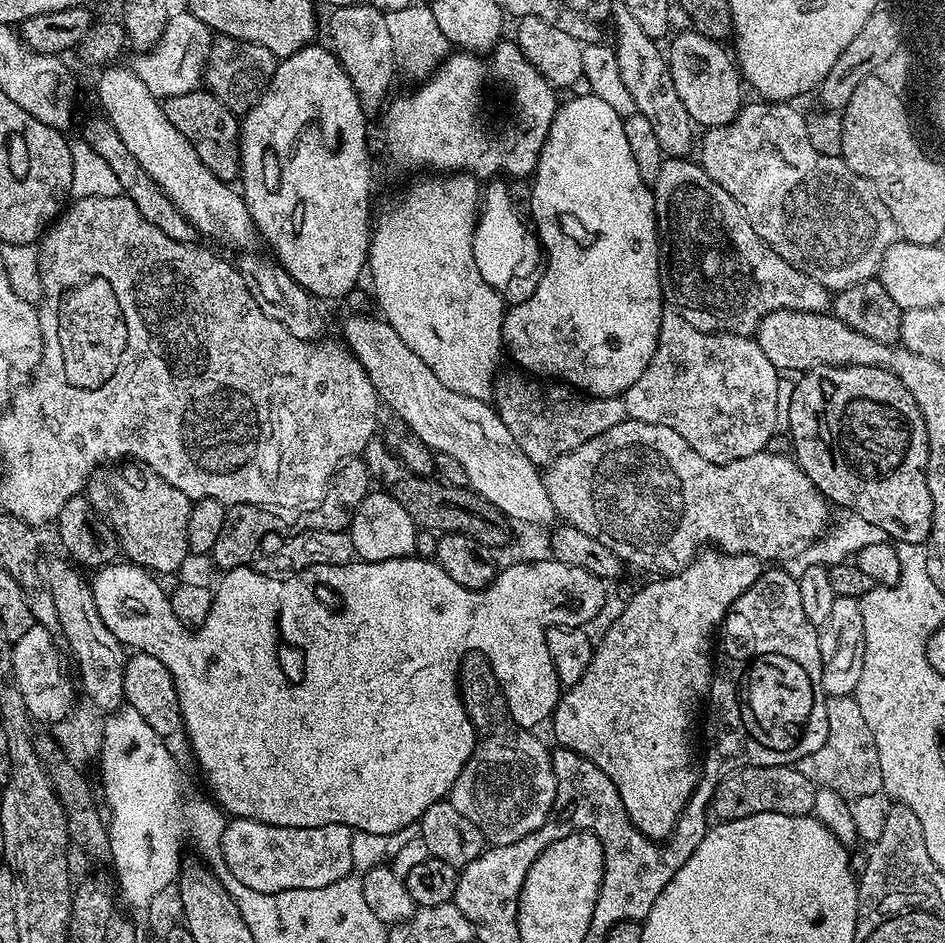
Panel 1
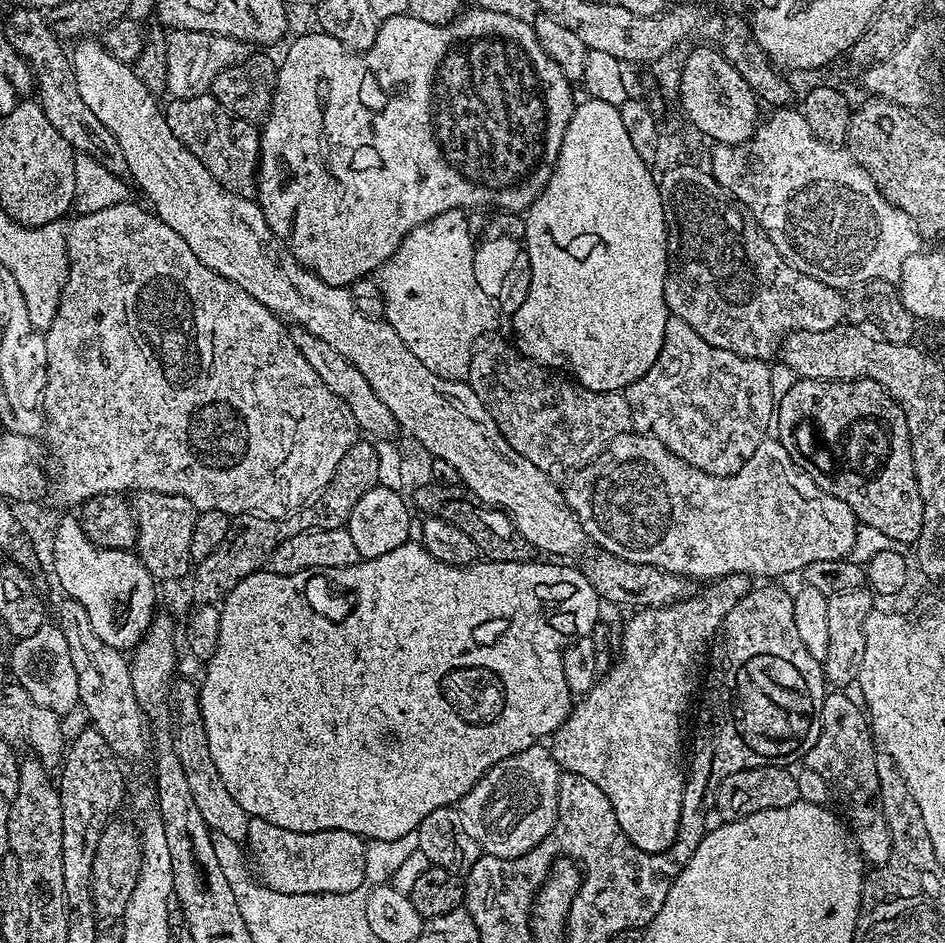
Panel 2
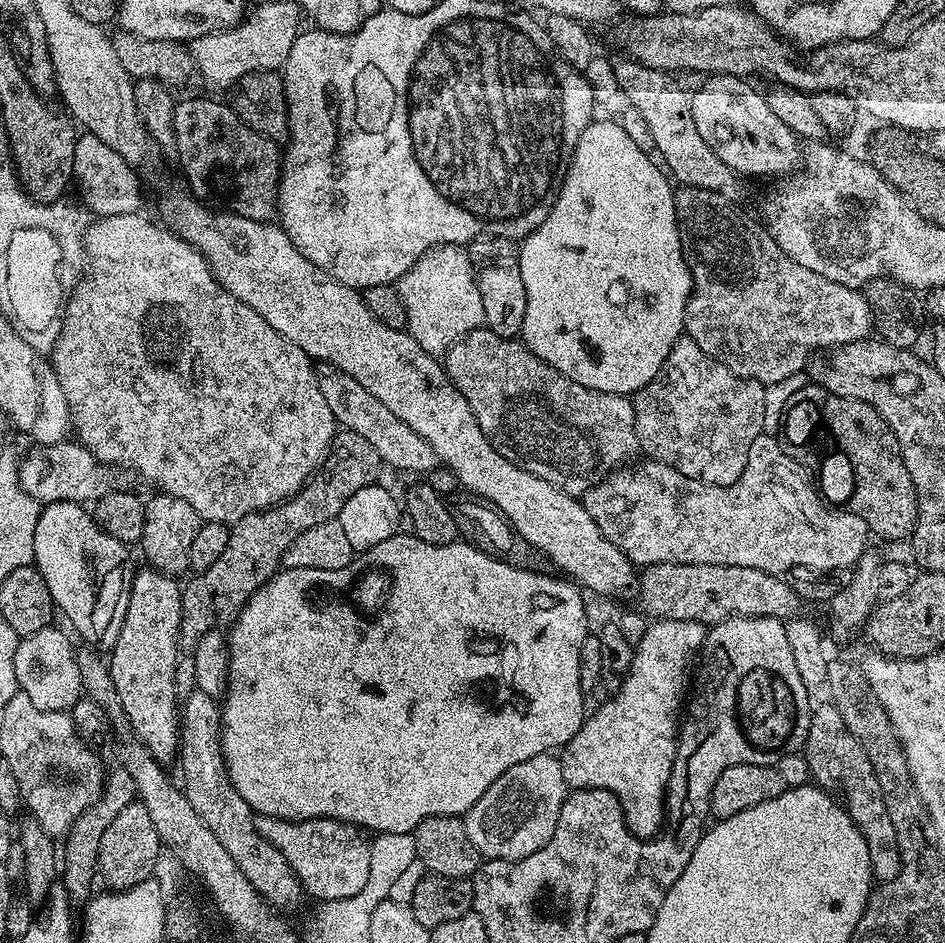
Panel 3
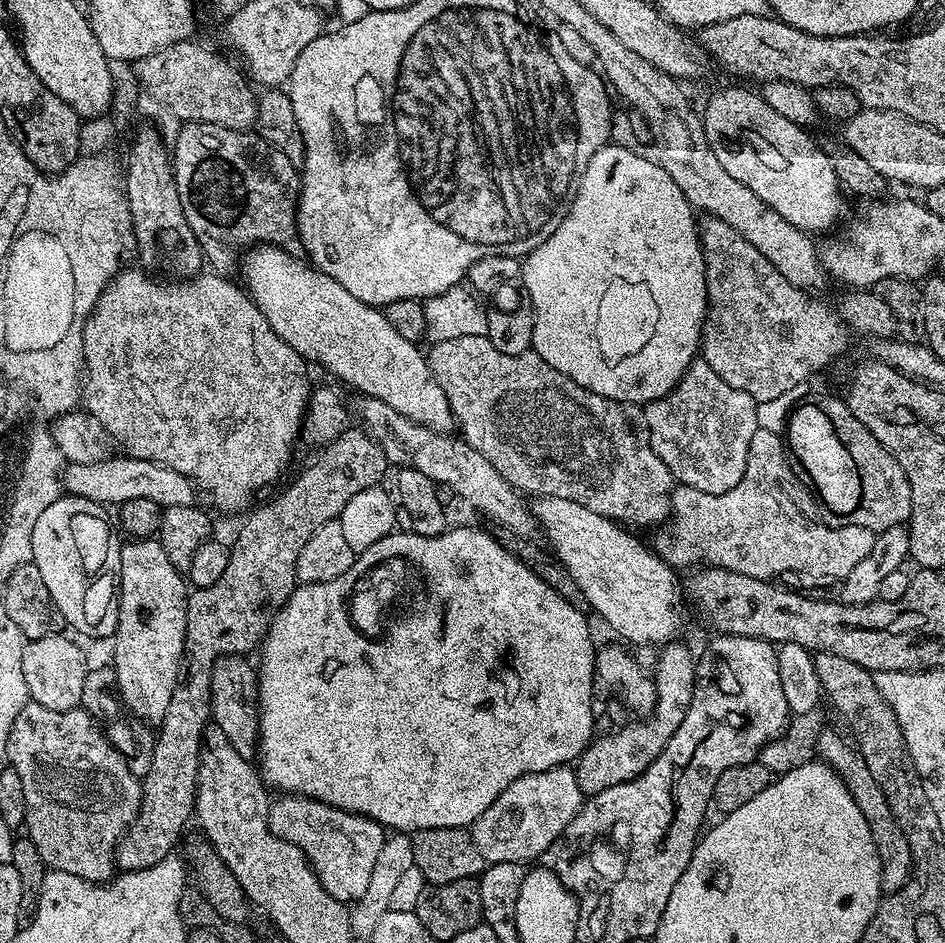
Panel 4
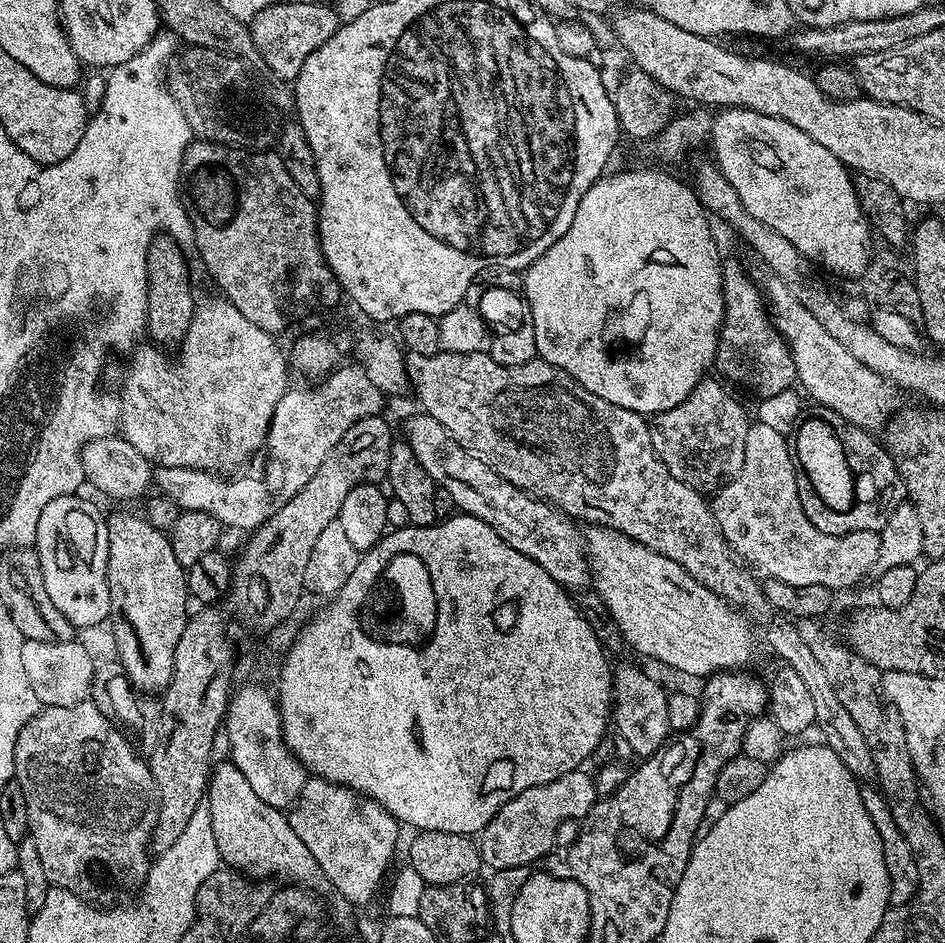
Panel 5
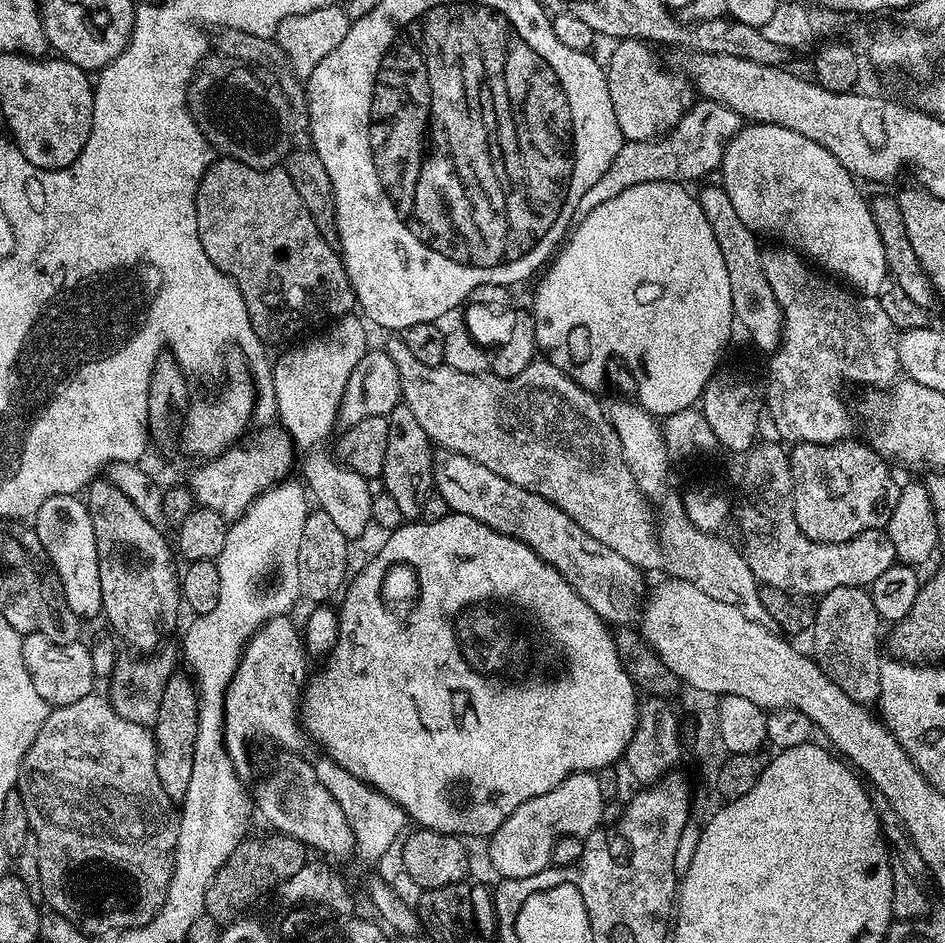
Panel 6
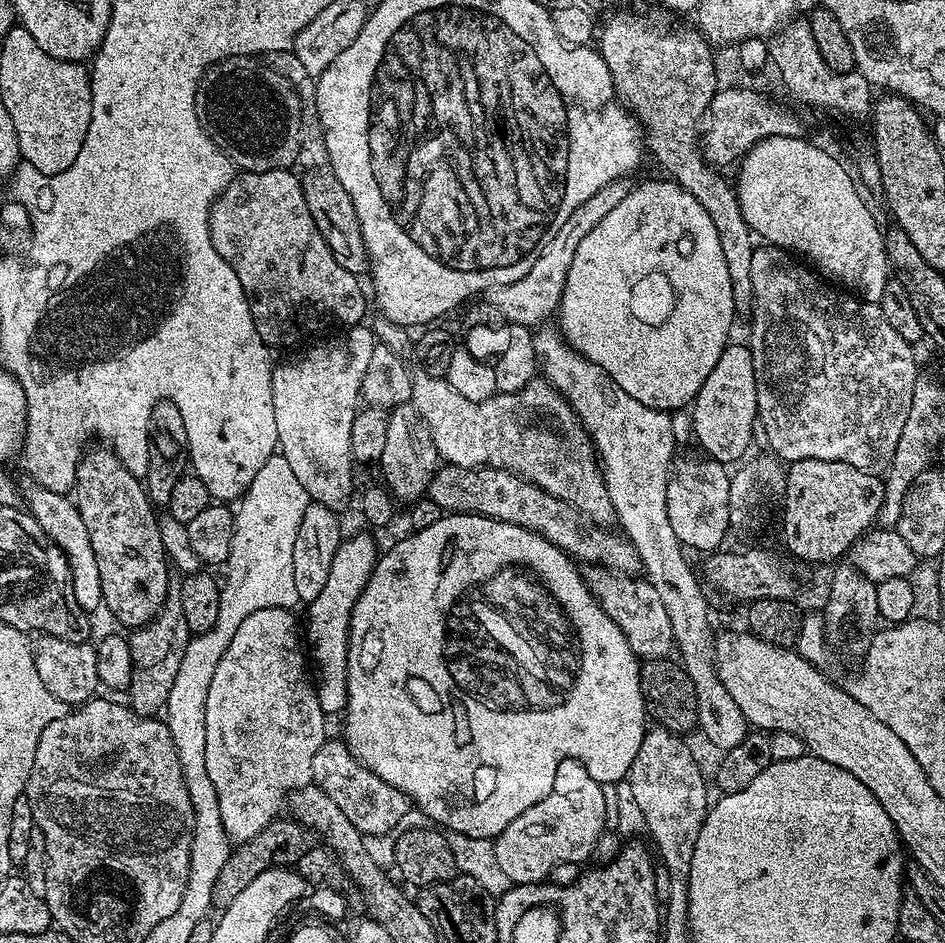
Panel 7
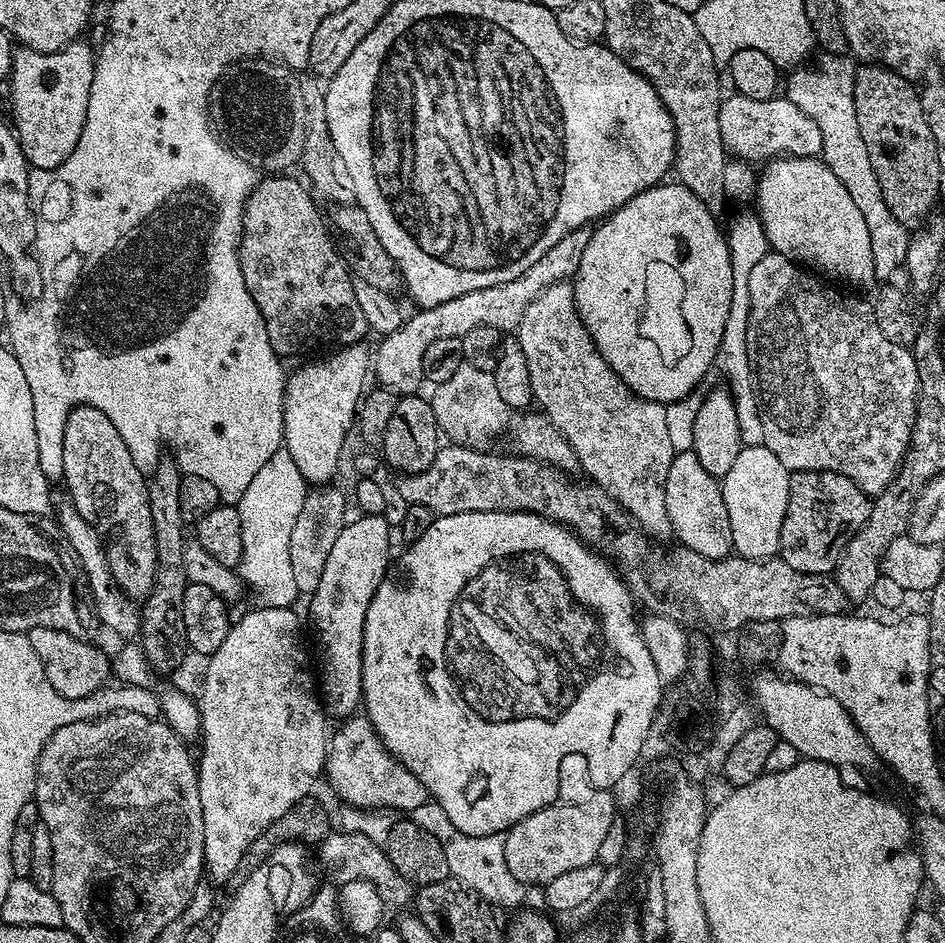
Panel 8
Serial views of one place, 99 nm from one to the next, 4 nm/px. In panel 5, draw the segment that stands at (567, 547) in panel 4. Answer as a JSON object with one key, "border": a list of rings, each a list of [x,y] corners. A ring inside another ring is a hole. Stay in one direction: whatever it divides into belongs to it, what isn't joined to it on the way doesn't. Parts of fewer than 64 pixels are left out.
{"border":[[[592,526],[587,530],[591,587],[610,610],[629,649],[699,678],[749,667],[747,664],[752,660],[749,621],[728,601],[690,578],[666,554],[658,554],[609,528]]]}

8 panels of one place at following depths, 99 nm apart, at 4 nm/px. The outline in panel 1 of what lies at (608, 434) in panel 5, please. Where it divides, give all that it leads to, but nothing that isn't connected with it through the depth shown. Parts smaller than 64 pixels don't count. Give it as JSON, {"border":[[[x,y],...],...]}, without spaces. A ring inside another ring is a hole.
{"border":[[[523,370],[511,371],[497,375],[492,385],[491,403],[502,422],[506,422],[506,430],[514,434],[514,442],[522,446],[522,454],[534,465],[547,466],[626,419],[621,397],[589,396],[563,382],[533,378]]]}

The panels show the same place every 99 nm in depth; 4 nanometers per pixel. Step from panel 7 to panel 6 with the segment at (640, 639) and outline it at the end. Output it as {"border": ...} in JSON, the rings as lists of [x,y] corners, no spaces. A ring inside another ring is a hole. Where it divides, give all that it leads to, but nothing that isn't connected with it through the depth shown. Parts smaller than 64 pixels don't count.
{"border":[[[447,450],[439,453],[434,464],[435,491],[446,498],[449,509],[455,515],[469,516],[503,536],[528,544],[538,558],[542,558],[598,614],[609,626],[632,626],[639,621],[642,601],[646,596],[645,573],[635,568],[622,554],[602,546],[598,538],[586,534],[570,514],[554,506],[546,498],[514,486],[506,478],[486,470],[478,462],[457,452]]]}

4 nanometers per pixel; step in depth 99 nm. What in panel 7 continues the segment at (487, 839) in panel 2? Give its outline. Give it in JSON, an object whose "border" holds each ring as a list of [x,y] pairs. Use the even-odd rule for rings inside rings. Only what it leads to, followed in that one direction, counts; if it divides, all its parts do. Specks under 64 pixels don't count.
{"border":[[[581,771],[579,775],[568,776],[564,780],[563,775],[557,774],[552,793],[542,798],[542,802],[534,802],[530,810],[518,814],[518,818],[514,818],[514,822],[510,822],[510,826],[506,826],[506,830],[495,837],[498,863],[512,884],[539,884],[549,879],[552,869],[559,863],[576,863],[580,866],[585,863],[587,856],[589,859],[595,853],[599,836],[605,830],[605,799],[602,798],[601,784],[597,780],[590,778],[590,774],[585,771]]]}

